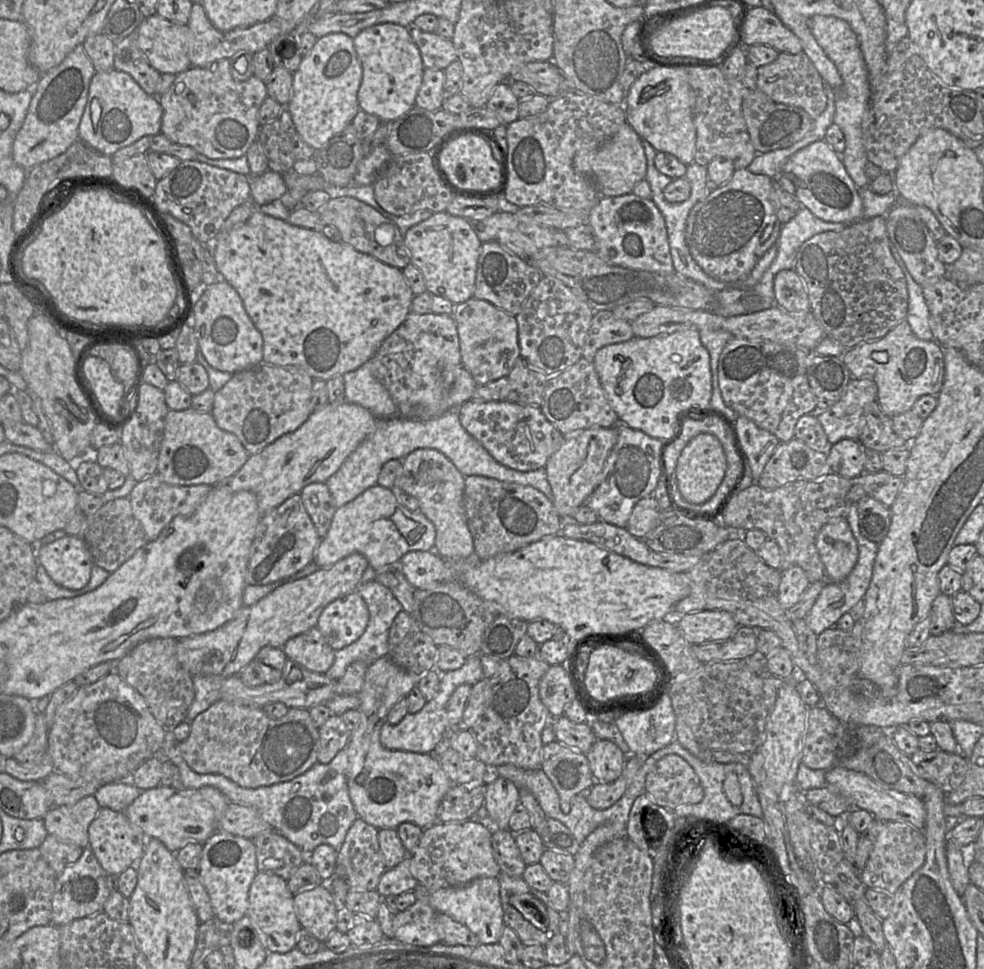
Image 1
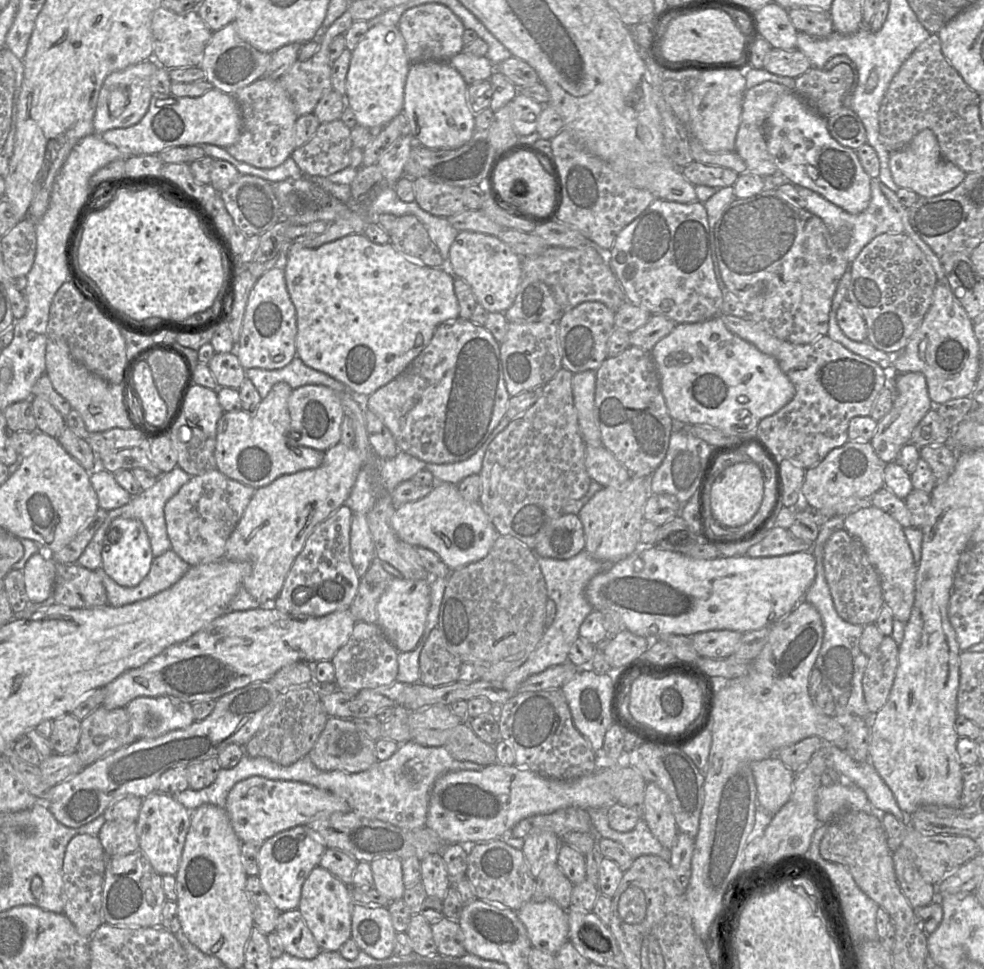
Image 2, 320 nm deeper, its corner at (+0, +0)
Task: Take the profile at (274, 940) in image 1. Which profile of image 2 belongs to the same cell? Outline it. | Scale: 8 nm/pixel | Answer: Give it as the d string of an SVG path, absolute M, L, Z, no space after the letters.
M319 866L311 871L302 886L297 910L304 918L321 951L339 951L351 938L352 909L356 904L351 887Z

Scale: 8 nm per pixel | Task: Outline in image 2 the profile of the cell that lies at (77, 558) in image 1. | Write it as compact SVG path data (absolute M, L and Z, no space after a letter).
M136 518L114 519L105 534L101 557L102 570L114 582L124 587L138 585L149 573L155 557L143 523Z

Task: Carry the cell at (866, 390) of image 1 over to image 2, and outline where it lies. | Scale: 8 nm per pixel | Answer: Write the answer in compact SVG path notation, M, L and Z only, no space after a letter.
M907 372L891 376L890 386L894 391L891 410L878 421L874 436L870 440L877 456L884 462L895 462L901 448L911 443L912 432L922 418L930 411L932 403L927 389L926 378L921 373Z

